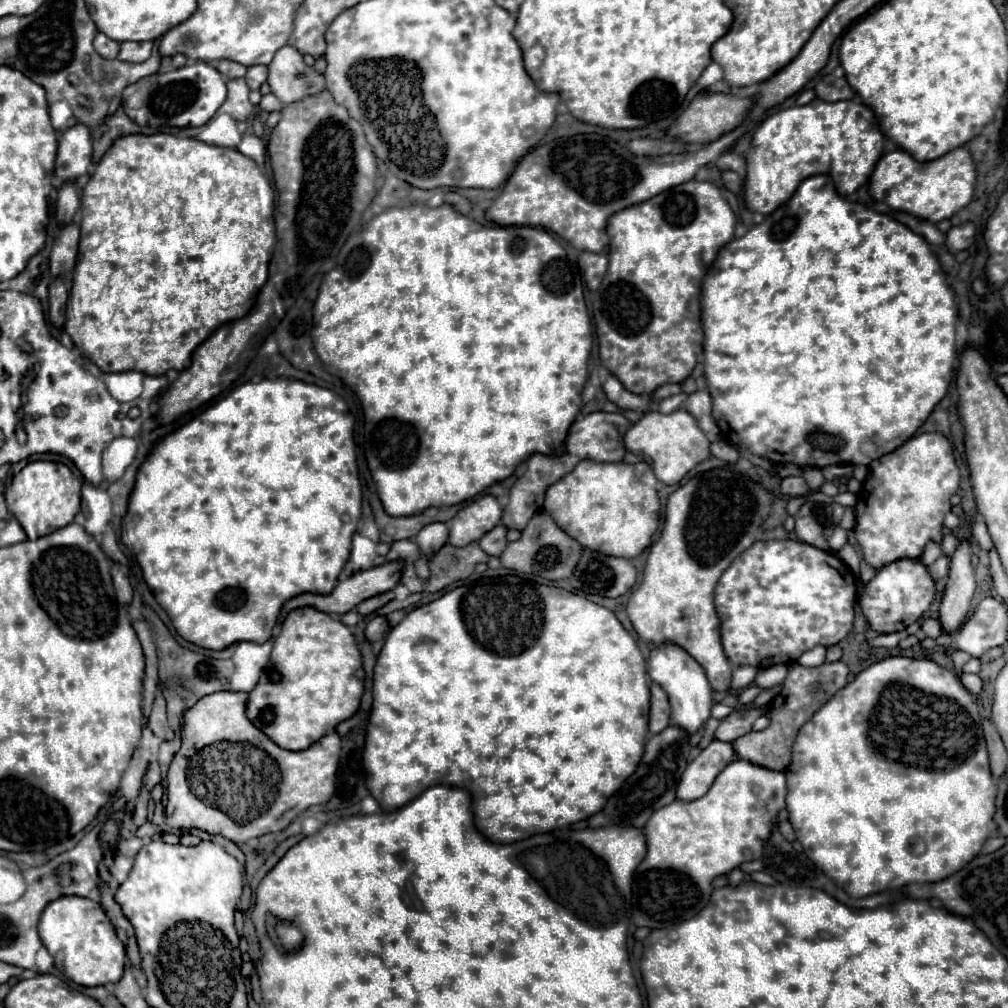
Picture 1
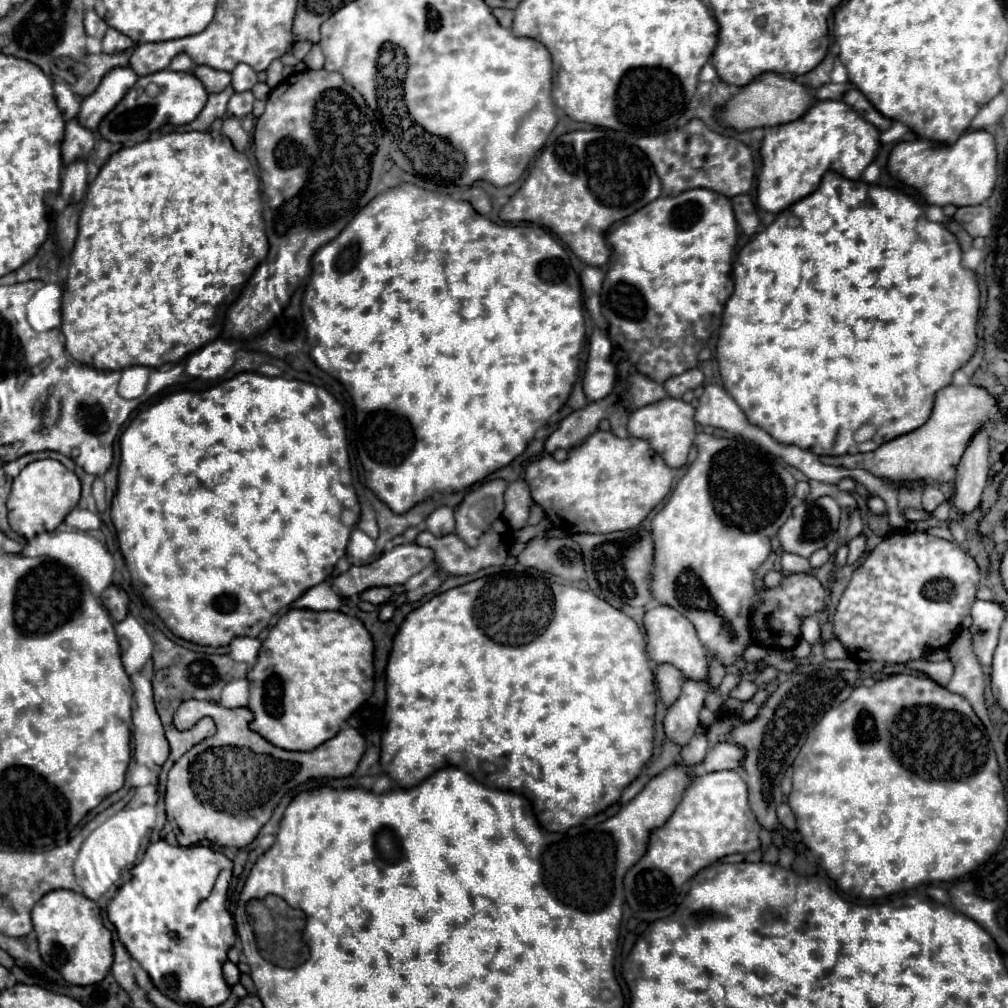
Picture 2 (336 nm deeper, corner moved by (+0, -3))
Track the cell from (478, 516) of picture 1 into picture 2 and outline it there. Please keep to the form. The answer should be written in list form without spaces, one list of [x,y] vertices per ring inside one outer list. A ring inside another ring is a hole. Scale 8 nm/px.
[[[502,478],[488,480],[470,490],[454,510],[456,534],[468,546],[474,548],[478,544],[478,538],[492,526],[496,518],[500,518],[504,510],[504,490],[506,482]]]

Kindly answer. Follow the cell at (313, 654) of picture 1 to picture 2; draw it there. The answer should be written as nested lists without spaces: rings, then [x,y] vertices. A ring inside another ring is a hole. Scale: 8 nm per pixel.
[[[288,610],[270,628],[268,638],[262,642],[258,662],[248,672],[250,702],[254,720],[250,728],[270,744],[284,750],[314,750],[328,738],[334,738],[348,716],[368,700],[374,690],[374,642],[370,632],[358,618],[342,612],[314,612],[314,610]]]

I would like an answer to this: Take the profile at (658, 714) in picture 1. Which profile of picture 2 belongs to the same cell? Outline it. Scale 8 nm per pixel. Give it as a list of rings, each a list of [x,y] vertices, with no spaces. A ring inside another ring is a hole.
[[[658,664],[658,668],[656,668],[656,684],[658,684],[658,694],[662,698],[662,704],[666,708],[676,702],[676,698],[680,694],[680,688],[682,688],[682,682],[684,682],[684,676],[676,666]]]

